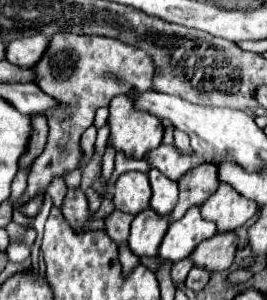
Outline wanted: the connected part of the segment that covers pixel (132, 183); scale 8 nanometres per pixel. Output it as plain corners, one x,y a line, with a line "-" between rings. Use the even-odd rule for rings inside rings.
125,172
115,182
115,208
127,214
137,215
149,208
151,186
147,174
143,172

